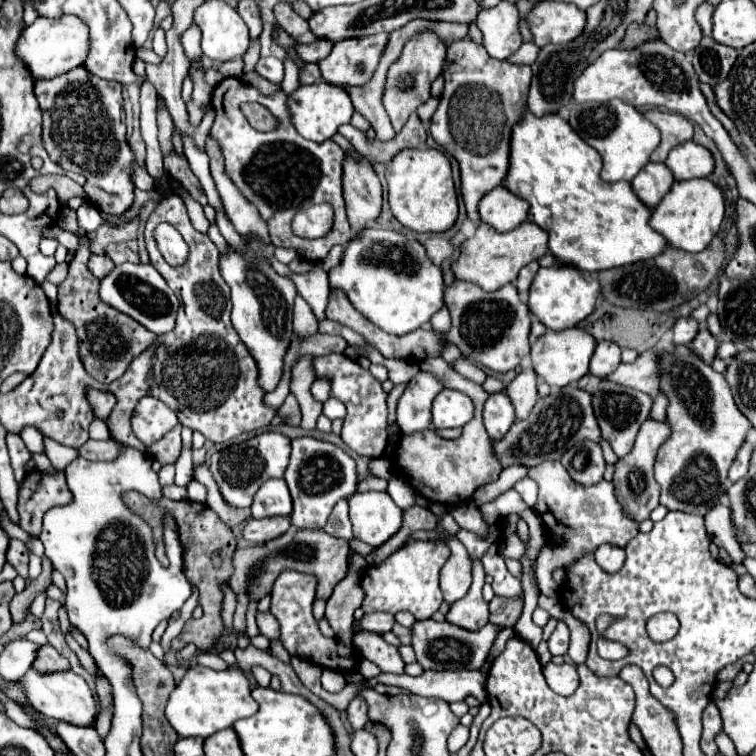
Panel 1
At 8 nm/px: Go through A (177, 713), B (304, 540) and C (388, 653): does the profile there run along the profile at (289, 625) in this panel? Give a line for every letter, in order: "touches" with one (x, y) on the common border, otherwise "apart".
A: apart
B: touches (299, 572)
C: touches (355, 649)

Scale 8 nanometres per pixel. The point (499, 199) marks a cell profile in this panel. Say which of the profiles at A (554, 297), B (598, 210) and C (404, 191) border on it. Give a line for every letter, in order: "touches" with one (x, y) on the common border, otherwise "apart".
A: apart
B: touches (519, 198)
C: apart

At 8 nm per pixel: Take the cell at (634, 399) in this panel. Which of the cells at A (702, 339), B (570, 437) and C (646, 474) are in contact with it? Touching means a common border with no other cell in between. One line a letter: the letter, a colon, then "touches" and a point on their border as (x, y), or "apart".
A: apart
B: touches (595, 415)
C: touches (635, 437)

